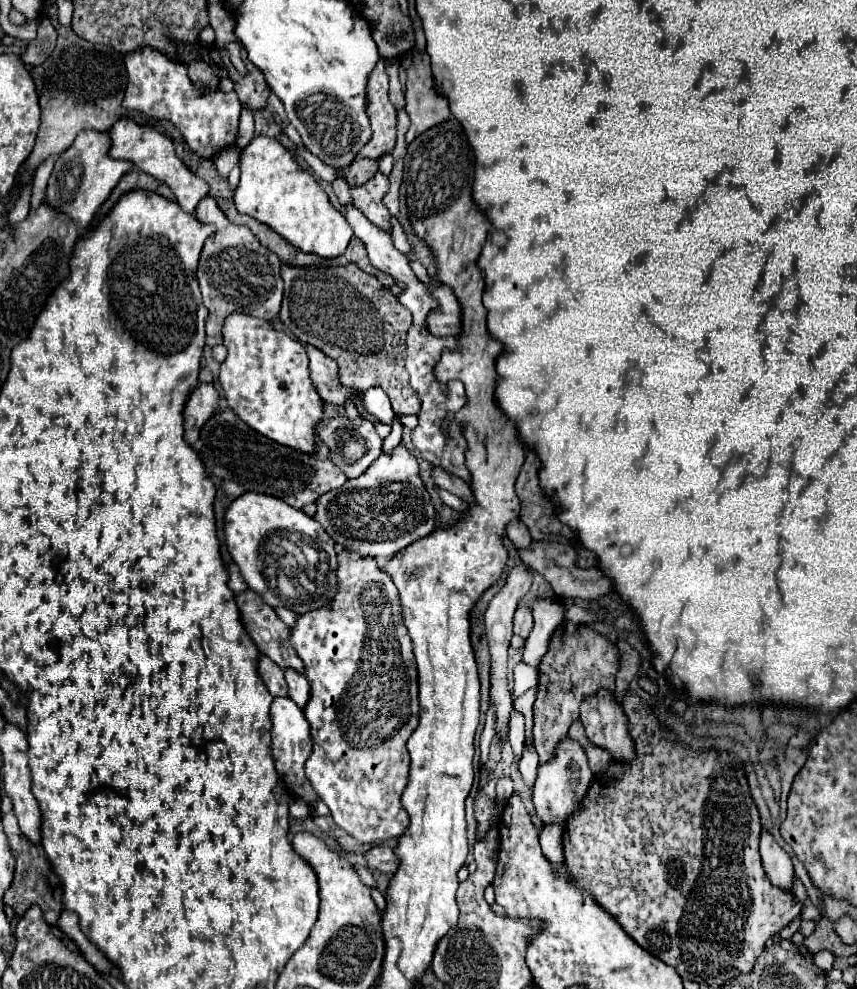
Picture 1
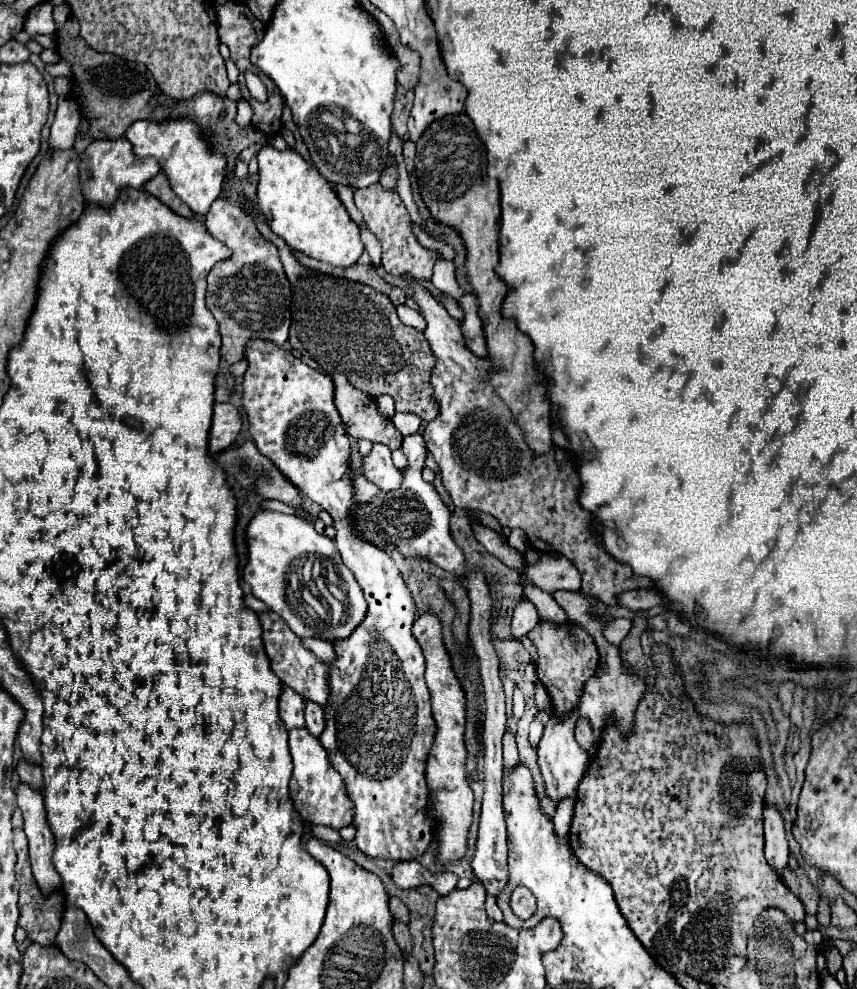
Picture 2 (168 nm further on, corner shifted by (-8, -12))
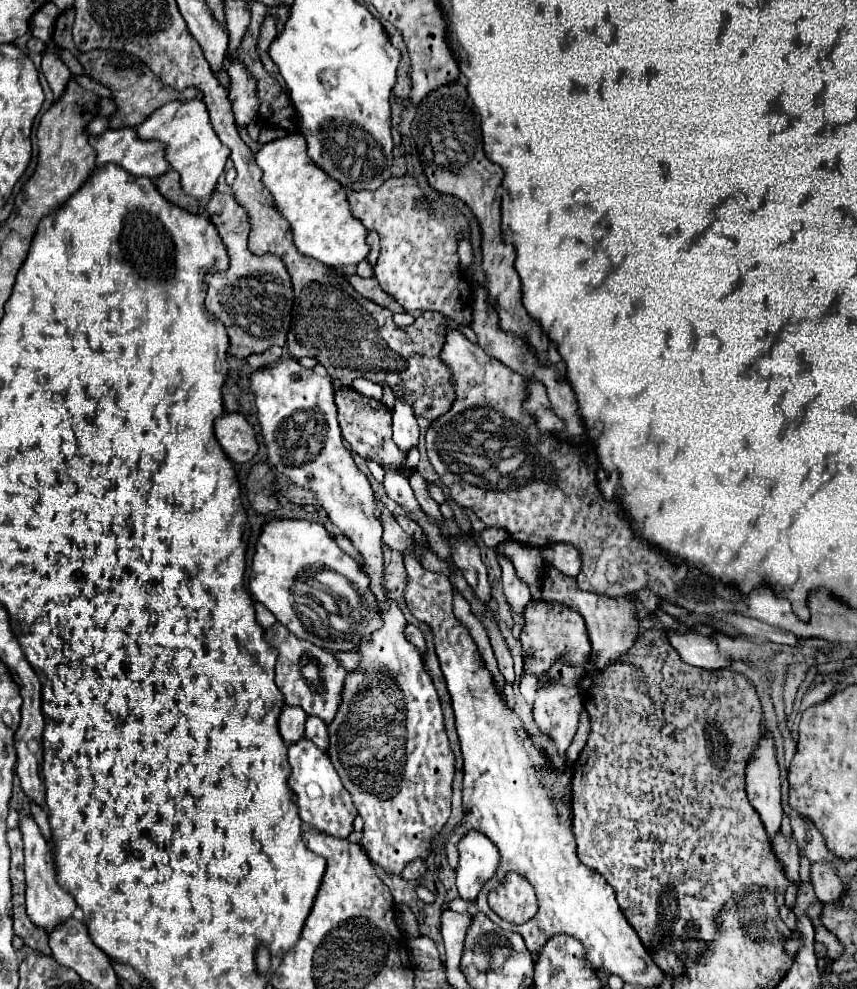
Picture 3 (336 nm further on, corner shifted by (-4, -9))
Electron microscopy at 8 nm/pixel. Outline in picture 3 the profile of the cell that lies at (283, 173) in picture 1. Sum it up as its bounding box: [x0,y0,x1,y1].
[255,133,369,269]

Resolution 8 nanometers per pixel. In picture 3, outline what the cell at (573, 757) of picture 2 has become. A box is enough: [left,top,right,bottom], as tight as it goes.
[533,681,583,757]

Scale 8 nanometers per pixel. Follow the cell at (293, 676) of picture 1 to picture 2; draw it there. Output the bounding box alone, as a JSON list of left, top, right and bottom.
[305,700,325,736]

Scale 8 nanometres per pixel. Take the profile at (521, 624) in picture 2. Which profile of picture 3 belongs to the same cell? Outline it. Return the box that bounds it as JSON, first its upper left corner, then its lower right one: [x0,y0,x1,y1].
[497,557,531,613]

